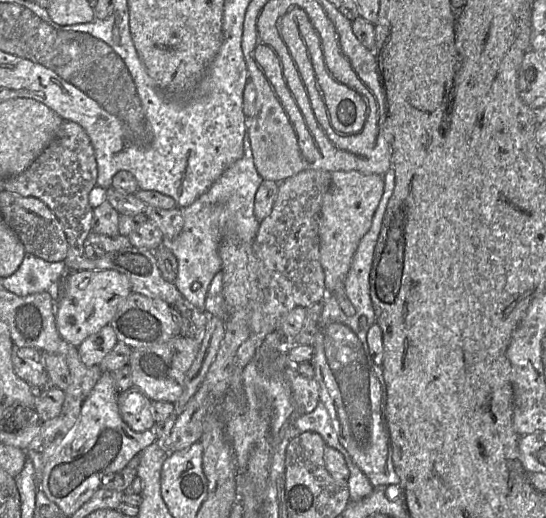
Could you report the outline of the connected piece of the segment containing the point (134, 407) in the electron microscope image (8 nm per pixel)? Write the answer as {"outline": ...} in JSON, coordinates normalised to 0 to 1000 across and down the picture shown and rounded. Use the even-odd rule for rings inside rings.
{"outline":[[[242,747],[216,763],[216,786],[225,813],[247,834],[275,830],[284,819],[277,772],[253,749]]]}

